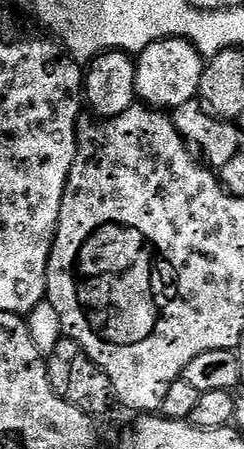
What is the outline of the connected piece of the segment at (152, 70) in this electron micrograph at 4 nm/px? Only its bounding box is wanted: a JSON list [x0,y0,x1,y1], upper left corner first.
[135,39,206,109]

